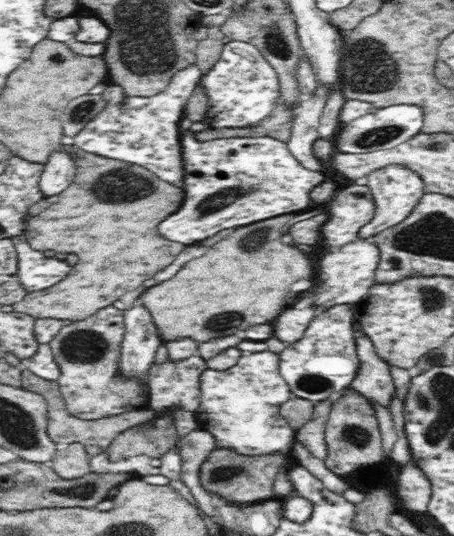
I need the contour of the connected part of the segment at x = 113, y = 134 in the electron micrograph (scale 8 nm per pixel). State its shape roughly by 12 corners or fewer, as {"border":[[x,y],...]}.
{"border":[[201,69],[152,97],[103,82],[74,148],[135,162],[182,188],[179,125]]}

